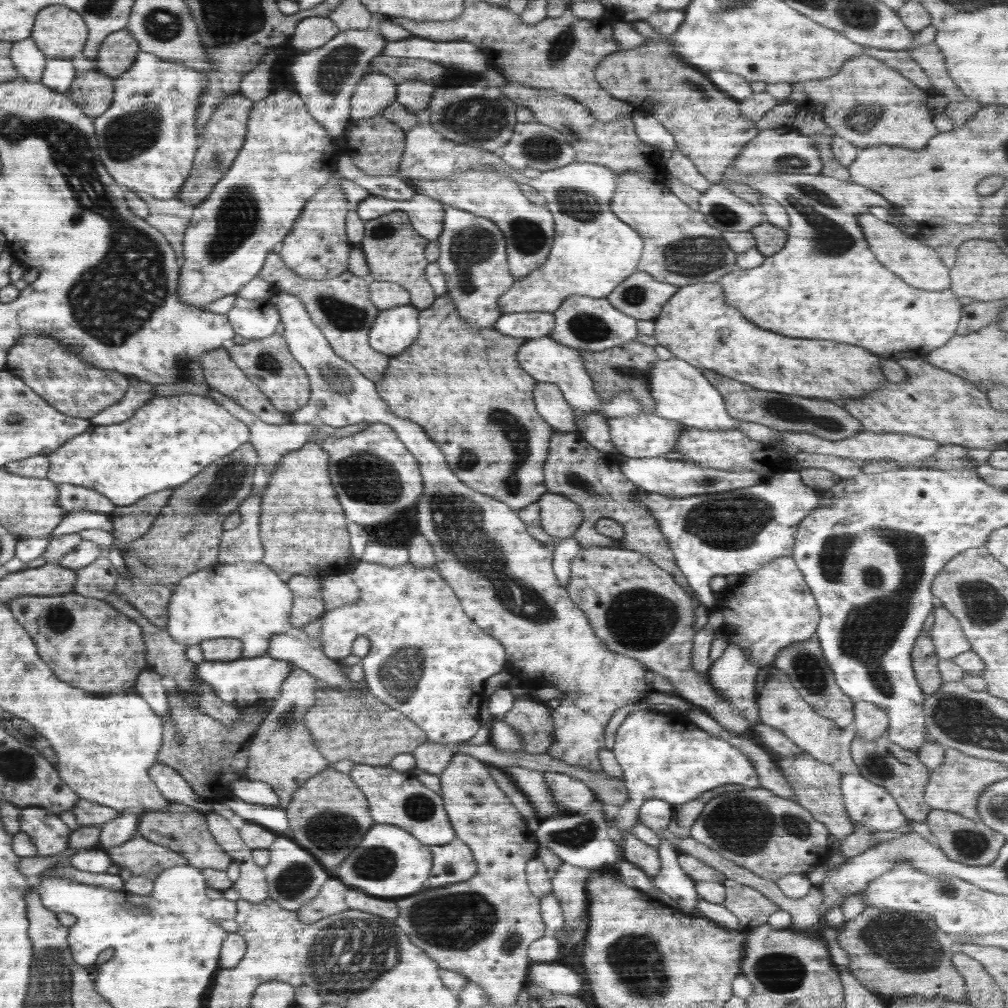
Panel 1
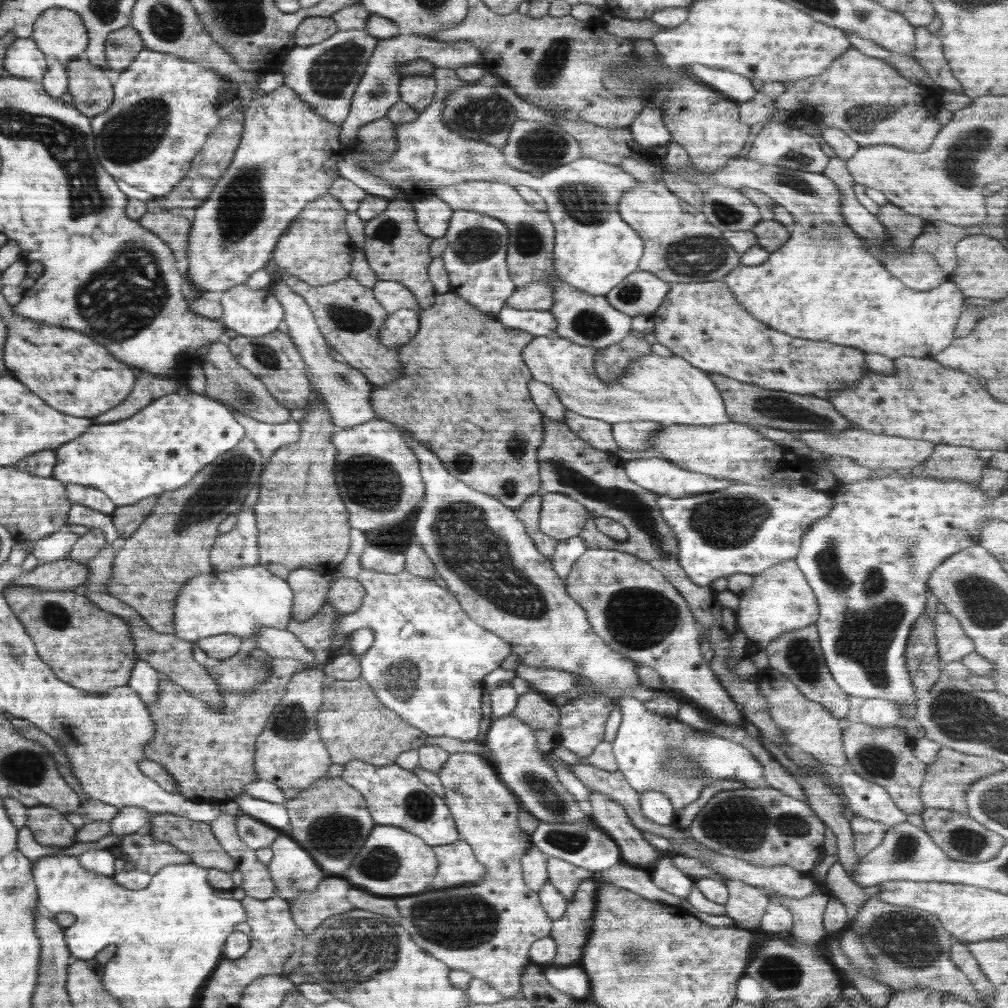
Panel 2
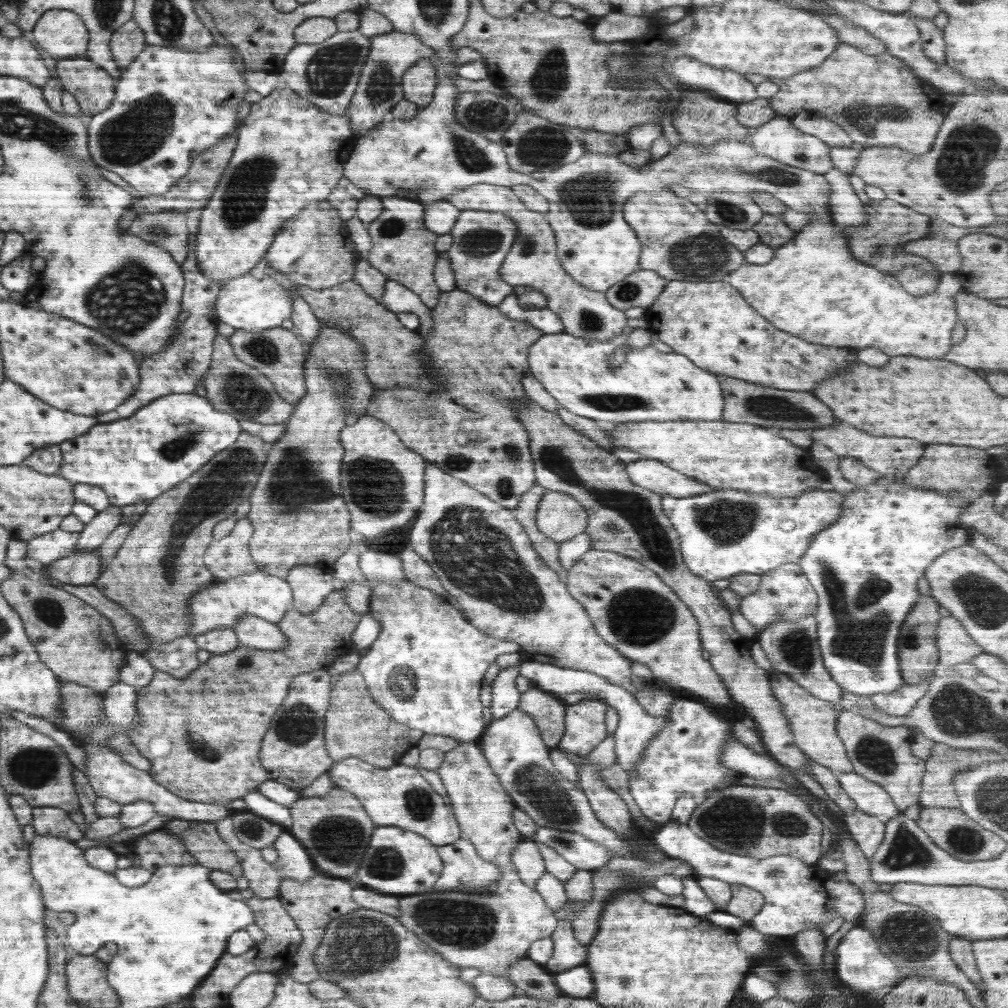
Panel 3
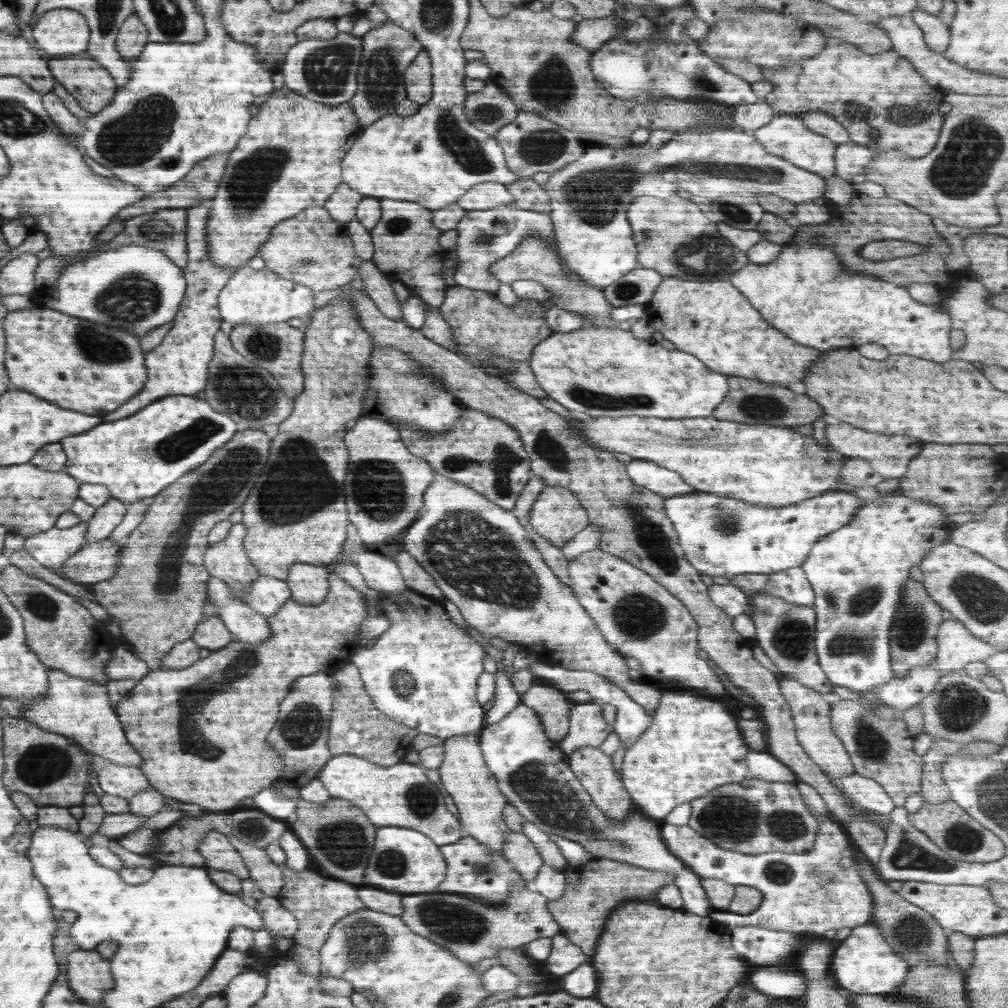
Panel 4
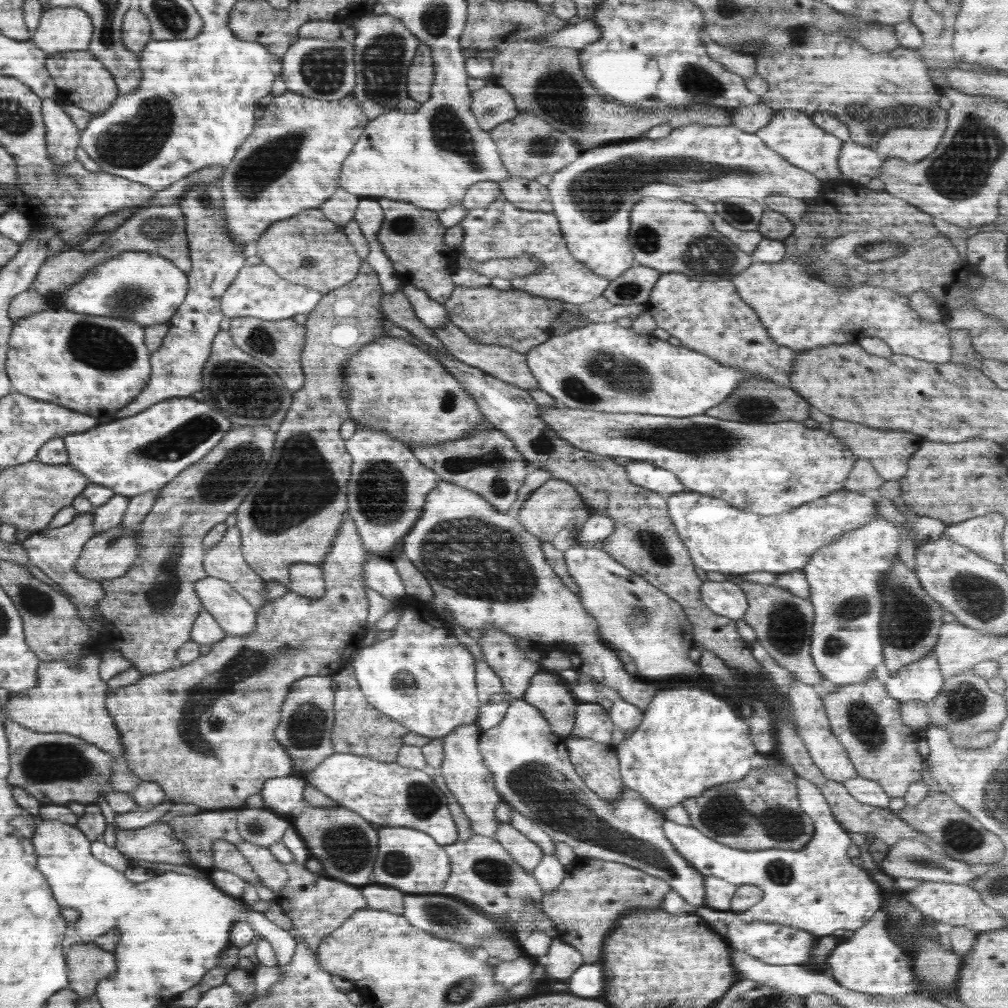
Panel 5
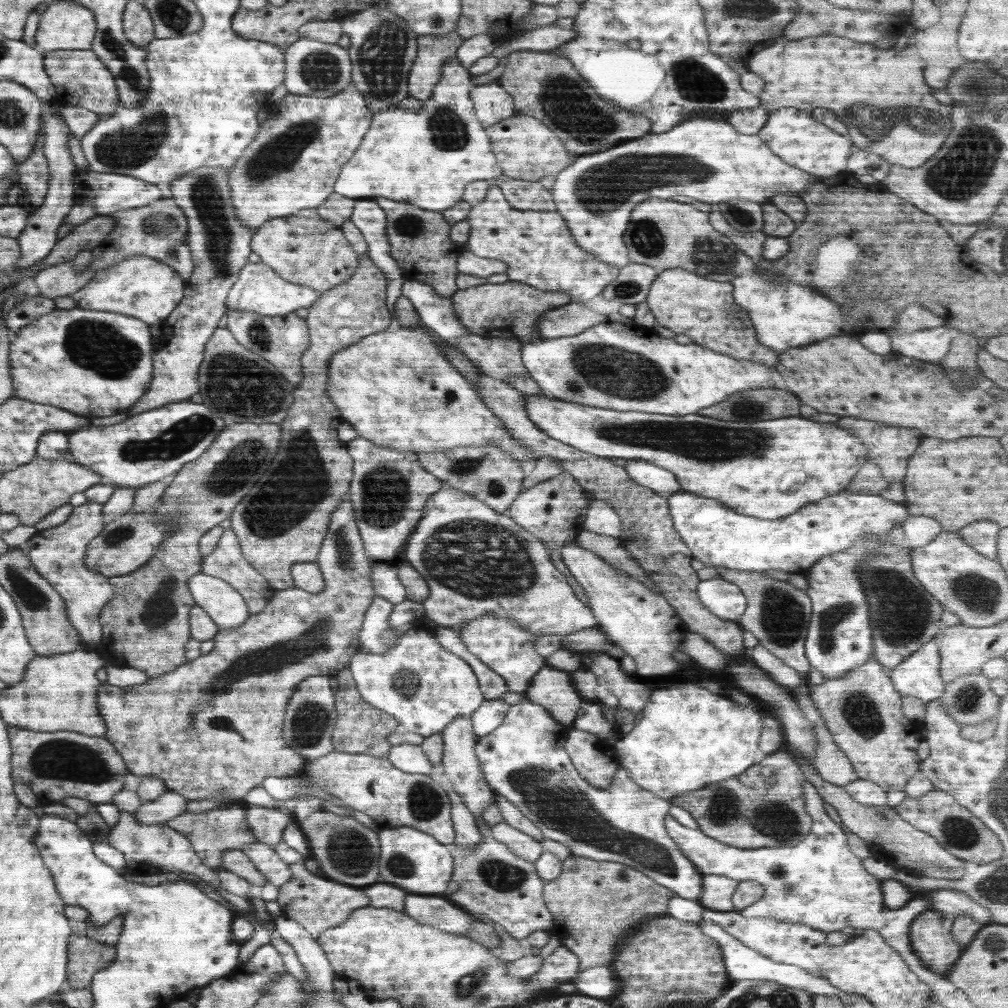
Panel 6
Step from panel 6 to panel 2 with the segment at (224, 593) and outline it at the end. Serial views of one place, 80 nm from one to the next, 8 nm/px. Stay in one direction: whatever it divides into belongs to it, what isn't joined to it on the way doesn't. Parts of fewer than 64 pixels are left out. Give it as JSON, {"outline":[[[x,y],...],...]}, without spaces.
{"outline":[[[262,627],[256,636],[256,645],[259,652],[266,653],[272,658],[294,658],[310,670],[324,670],[328,664],[318,665],[314,651],[308,651],[302,642],[286,629]]]}

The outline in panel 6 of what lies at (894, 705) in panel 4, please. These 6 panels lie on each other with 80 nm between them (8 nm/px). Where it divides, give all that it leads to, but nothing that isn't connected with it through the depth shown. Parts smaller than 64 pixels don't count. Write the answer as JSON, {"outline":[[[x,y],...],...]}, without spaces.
{"outline":[[[938,634],[891,670],[889,678],[901,697],[914,696],[925,704],[942,697],[945,683],[939,672],[939,640]]]}

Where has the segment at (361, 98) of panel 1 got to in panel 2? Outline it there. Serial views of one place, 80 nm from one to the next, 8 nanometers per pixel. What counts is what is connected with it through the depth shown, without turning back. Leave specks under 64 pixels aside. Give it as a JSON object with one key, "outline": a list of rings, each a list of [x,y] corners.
{"outline":[[[400,34],[392,38],[379,39],[357,84],[348,116],[341,122],[339,139],[344,147],[351,149],[361,126],[384,117],[388,109],[400,101],[401,74],[397,66],[404,66],[416,59],[430,60],[436,67],[457,69],[466,65],[482,65],[483,54],[466,40],[448,44],[422,35]]]}

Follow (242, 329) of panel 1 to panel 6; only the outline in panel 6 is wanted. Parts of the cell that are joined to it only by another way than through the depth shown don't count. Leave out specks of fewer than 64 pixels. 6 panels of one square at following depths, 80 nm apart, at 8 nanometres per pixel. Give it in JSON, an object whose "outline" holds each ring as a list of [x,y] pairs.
{"outline":[[[265,262],[246,263],[239,272],[238,280],[233,284],[226,297],[227,312],[230,309],[260,313],[261,316],[281,316],[294,313],[298,308],[310,308],[321,296],[320,290],[300,286],[284,280]]]}

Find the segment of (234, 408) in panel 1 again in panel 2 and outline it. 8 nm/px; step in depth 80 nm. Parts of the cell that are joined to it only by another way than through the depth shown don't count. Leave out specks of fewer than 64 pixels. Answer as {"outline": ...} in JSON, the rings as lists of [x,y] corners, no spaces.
{"outline":[[[235,410],[231,411],[233,412],[233,417],[243,425],[246,437],[254,440],[257,444],[264,463],[268,462],[275,450],[298,441],[300,434],[302,434],[299,423],[292,418],[288,422],[273,425],[254,420]]]}

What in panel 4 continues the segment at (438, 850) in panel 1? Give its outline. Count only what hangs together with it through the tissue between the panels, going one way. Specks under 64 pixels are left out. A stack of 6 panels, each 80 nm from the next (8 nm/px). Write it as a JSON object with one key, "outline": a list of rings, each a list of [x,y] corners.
{"outline":[[[464,835],[456,842],[441,846],[440,850],[447,861],[447,875],[437,888],[438,892],[461,894],[471,900],[477,898],[485,904],[503,904],[513,884],[527,887],[528,882],[514,870],[513,864],[503,855],[503,852],[489,853],[487,846],[474,837]]]}

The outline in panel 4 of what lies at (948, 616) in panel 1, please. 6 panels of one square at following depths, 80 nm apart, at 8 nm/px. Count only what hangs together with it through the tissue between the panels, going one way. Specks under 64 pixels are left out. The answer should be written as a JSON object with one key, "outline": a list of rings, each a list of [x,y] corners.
{"outline":[[[956,619],[941,622],[937,630],[938,652],[935,662],[940,667],[940,675],[948,675],[966,665],[981,662],[1001,652],[986,644],[984,640],[975,638],[970,631]]]}

